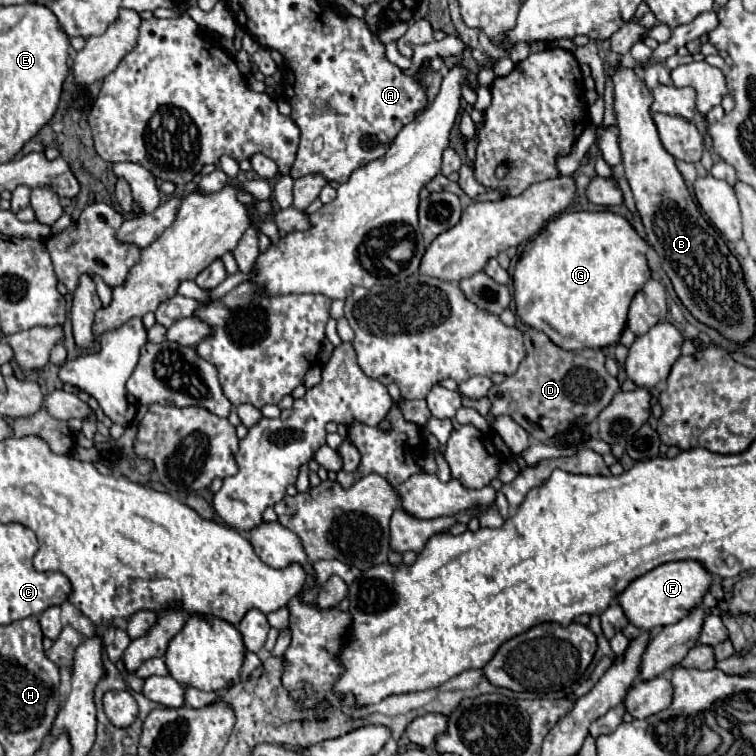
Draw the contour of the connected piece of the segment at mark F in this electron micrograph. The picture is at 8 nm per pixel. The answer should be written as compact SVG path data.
M697 560L667 562L631 582L629 588L619 596L619 604L623 606L623 610L627 610L631 624L649 632L683 620L691 610L701 606L703 596L711 590L713 584L715 576L707 572L707 568Z

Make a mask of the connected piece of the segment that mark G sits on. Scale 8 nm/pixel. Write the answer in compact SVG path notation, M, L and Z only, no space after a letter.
M567 212L553 218L535 240L531 240L513 272L515 314L539 332L545 332L553 344L563 350L605 348L617 344L627 322L627 310L635 292L651 278L647 266L647 242L635 228L613 212Z

